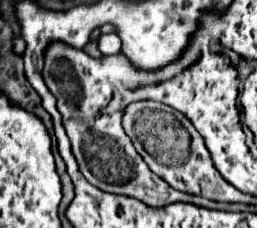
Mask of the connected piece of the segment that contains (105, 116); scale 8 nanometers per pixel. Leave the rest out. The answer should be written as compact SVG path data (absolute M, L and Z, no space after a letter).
M54 42L50 44L50 50L46 50L42 74L50 86L50 92L58 100L58 110L72 142L72 152L78 160L80 172L88 182L104 192L136 198L150 208L162 208L174 202L192 203L190 198L182 196L186 193L175 190L154 172L150 172L122 128L124 110L130 102L134 102L132 92L140 88L126 86L124 82L112 82L112 72L96 72L96 58L62 42Z

